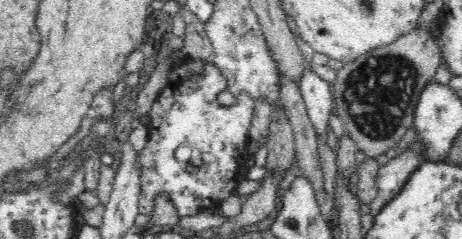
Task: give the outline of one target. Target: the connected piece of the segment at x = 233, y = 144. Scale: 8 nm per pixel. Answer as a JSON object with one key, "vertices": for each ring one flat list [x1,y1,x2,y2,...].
{"vertices":[[187,59,183,63,173,65,167,85,159,93,157,101,151,107,149,113,149,139,139,155,141,163,141,201,139,211,141,219,145,221,153,211,153,197,159,191,167,191,171,201,175,203,175,209,179,209,181,217,197,215,199,211,205,211,209,207,219,207,227,197,235,195,249,159,249,129,255,113,255,99,247,91,241,91,235,99,237,103,233,107,223,107,219,103,219,93,227,91,229,83,223,71,211,61,201,59]]}

